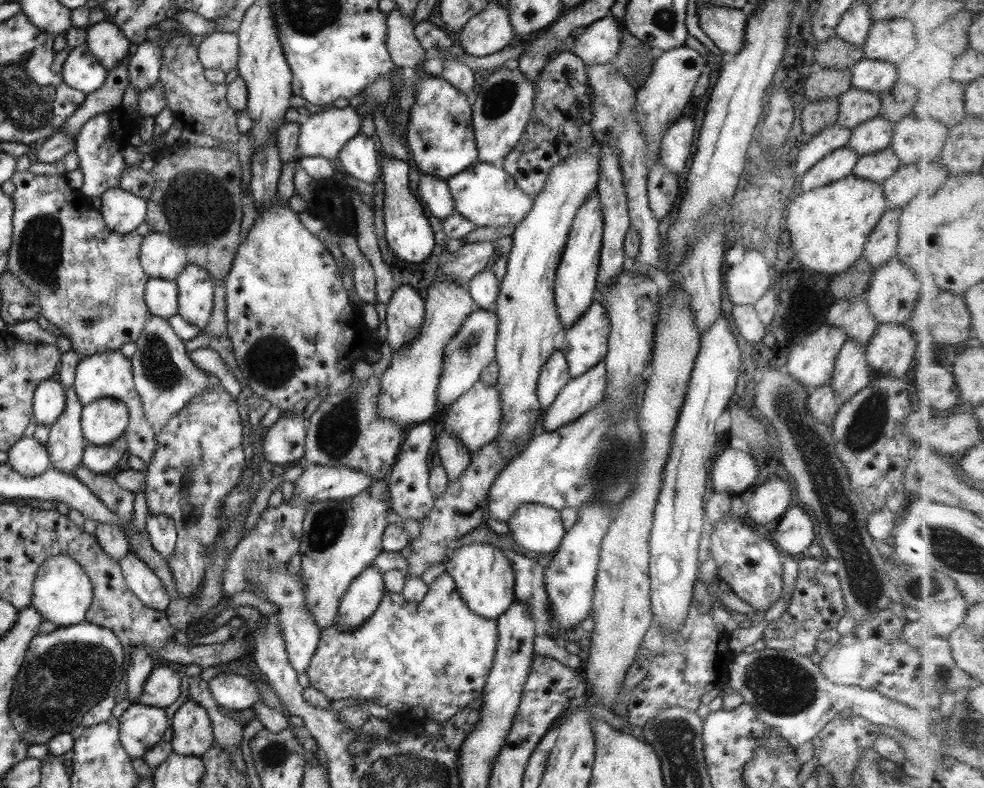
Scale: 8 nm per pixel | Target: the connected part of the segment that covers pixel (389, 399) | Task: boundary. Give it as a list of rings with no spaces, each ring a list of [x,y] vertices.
[[[438,274],[426,292],[425,314],[419,334],[409,344],[403,344],[403,348],[397,348],[397,352],[391,354],[387,368],[379,377],[380,396],[376,412],[384,420],[393,420],[402,431],[414,424],[425,423],[439,409],[436,389],[443,364],[443,348],[447,340],[451,340],[451,336],[459,330],[467,314],[476,308],[469,291],[443,275]]]

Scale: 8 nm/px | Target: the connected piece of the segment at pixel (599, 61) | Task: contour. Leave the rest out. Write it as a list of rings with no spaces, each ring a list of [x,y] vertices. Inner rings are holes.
[[[607,15],[584,27],[583,33],[575,37],[575,53],[586,67],[611,64],[621,49],[621,27],[615,23],[613,15]]]

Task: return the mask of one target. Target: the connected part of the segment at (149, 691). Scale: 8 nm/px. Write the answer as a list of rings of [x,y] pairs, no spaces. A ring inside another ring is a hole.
[[[157,662],[139,693],[139,704],[159,708],[173,704],[180,694],[180,681],[178,672],[167,668],[165,663]]]

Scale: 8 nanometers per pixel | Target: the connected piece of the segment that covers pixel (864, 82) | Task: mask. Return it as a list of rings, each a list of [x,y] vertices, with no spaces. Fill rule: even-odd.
[[[862,59],[849,68],[851,87],[878,94],[899,78],[900,71],[900,67],[884,61]]]

